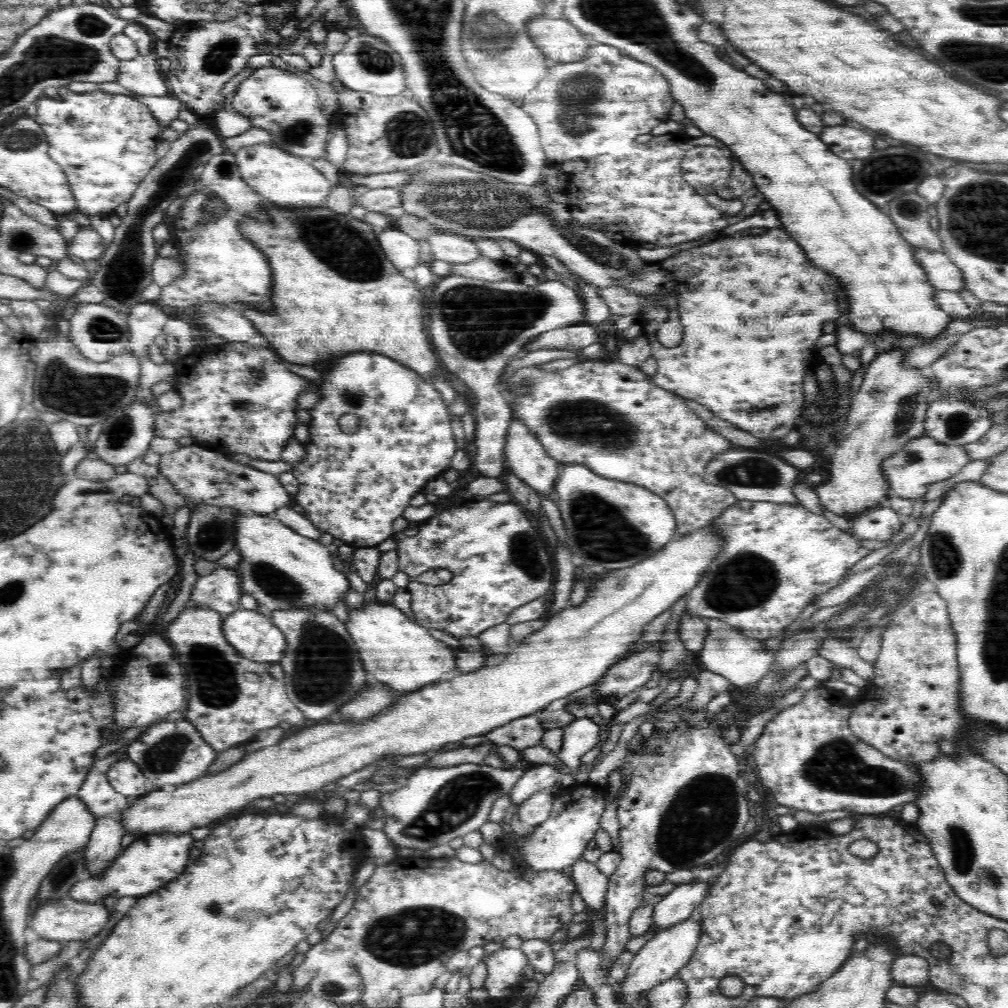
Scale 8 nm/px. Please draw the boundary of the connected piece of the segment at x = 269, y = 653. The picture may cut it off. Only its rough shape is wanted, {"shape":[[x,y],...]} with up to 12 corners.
{"shape":[[259,611],[224,616],[228,643],[254,663],[279,662],[286,636]]}

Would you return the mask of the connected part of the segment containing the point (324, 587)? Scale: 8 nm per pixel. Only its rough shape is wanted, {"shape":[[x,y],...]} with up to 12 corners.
{"shape":[[273,513],[235,518],[241,592],[272,611],[332,608],[330,548]]}

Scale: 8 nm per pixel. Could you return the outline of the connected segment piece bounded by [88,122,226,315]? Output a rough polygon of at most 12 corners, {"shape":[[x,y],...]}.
{"shape":[[200,122],[170,145],[130,198],[88,280],[126,315],[146,302],[154,227],[192,171],[226,153]]}

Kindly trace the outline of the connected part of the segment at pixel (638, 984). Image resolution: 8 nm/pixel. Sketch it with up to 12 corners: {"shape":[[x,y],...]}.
{"shape":[[699,920],[656,932],[628,966],[624,1003],[688,964],[700,937]]}

